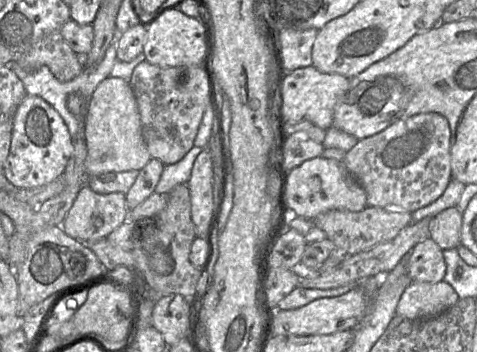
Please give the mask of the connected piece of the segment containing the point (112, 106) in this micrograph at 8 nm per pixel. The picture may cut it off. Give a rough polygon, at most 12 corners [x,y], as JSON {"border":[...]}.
{"border":[[124,79],[96,87],[84,118],[87,179],[151,155]]}

